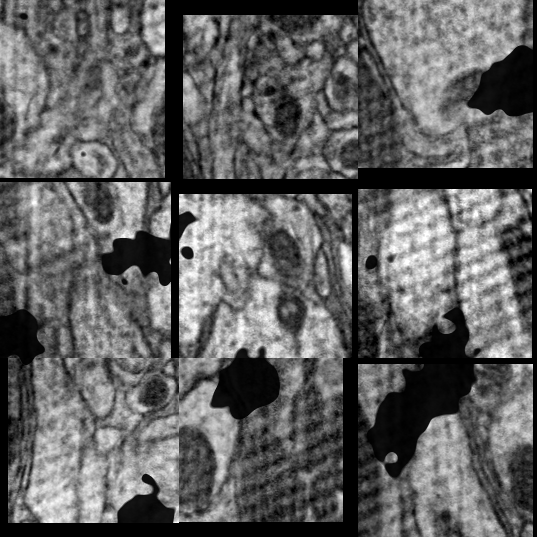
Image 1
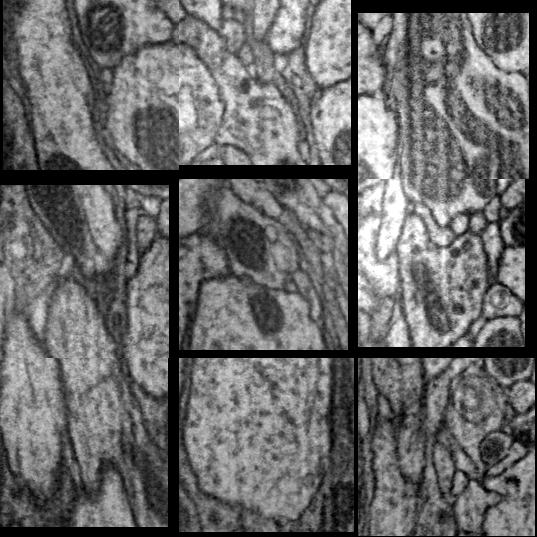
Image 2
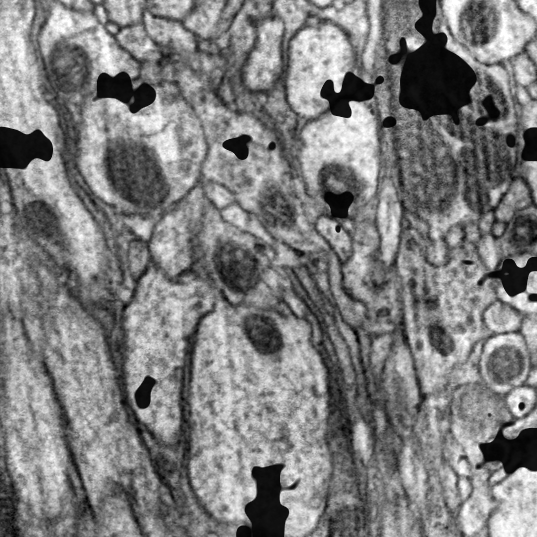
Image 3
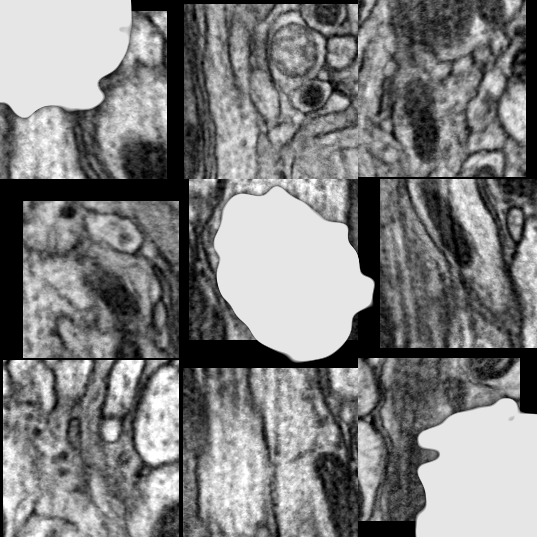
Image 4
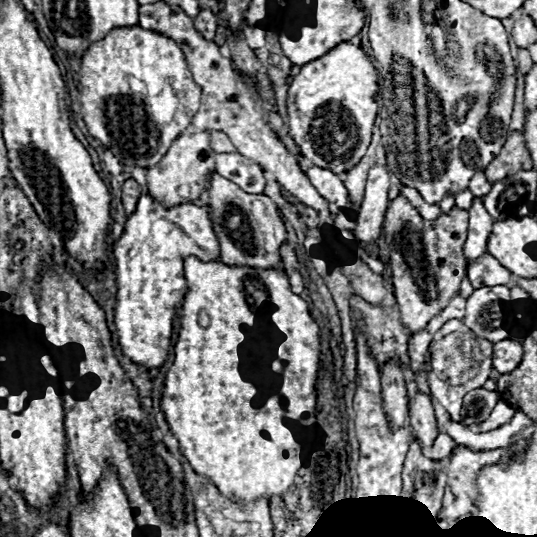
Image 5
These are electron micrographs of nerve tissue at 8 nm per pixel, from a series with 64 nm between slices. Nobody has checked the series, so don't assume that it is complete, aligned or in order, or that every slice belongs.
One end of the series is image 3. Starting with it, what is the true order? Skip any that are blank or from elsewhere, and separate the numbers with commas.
3, 2, 5, 4, 1

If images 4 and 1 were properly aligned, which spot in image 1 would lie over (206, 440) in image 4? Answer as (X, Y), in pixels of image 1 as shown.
(387, 200)

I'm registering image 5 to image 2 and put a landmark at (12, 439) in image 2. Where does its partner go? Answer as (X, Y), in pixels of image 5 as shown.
(5, 422)

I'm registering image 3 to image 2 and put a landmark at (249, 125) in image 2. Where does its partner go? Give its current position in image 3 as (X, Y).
(233, 162)

